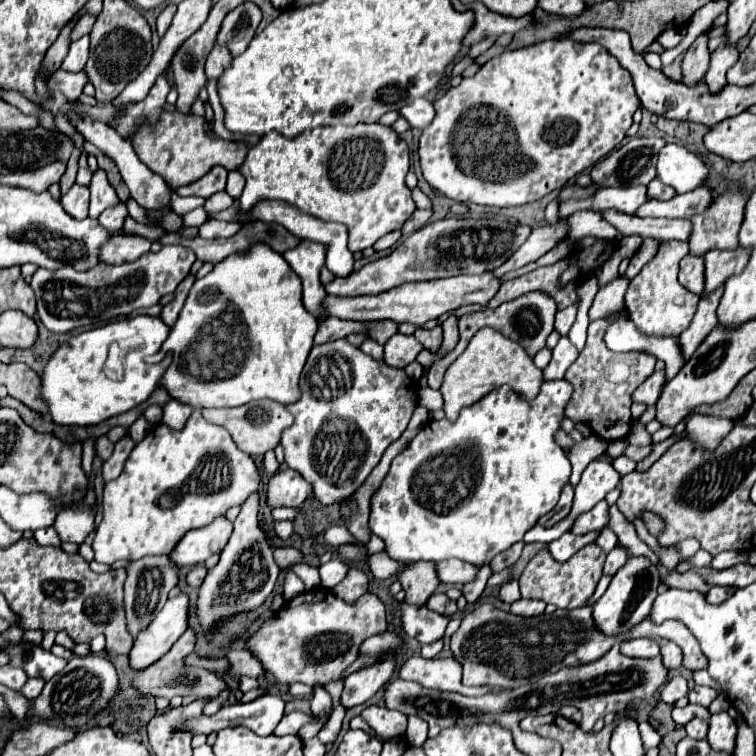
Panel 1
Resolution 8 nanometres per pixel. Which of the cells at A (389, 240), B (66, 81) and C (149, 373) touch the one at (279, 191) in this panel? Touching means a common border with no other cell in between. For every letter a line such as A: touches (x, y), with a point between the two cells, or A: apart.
A: touches (385, 234)
B: apart
C: apart

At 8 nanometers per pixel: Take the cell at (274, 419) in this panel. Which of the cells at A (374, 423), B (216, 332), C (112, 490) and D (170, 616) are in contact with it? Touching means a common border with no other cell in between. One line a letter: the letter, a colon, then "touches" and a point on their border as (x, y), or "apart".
A: touches (288, 426)
B: touches (246, 404)
C: touches (229, 434)
D: apart

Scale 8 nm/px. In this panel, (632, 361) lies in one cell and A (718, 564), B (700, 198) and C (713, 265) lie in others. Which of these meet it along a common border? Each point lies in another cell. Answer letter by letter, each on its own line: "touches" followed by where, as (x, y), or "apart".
A: apart
B: apart
C: apart

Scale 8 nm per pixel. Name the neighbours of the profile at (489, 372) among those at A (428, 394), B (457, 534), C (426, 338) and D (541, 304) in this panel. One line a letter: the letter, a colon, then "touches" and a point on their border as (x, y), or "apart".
A: touches (442, 398)
B: touches (490, 392)
C: apart
D: touches (473, 336)

